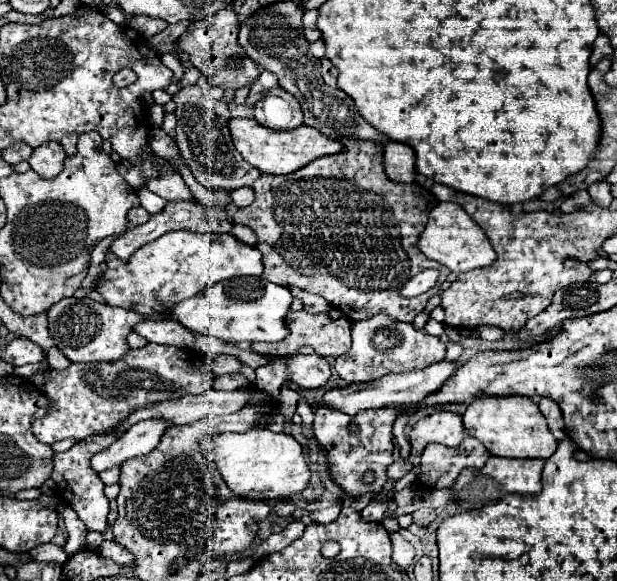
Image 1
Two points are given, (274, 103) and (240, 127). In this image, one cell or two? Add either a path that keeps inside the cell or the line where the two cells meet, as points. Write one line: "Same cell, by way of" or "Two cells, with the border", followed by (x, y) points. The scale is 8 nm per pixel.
Two cells, with the border (253, 118), (260, 125), (278, 131), (291, 131), (301, 127), (303, 124)

